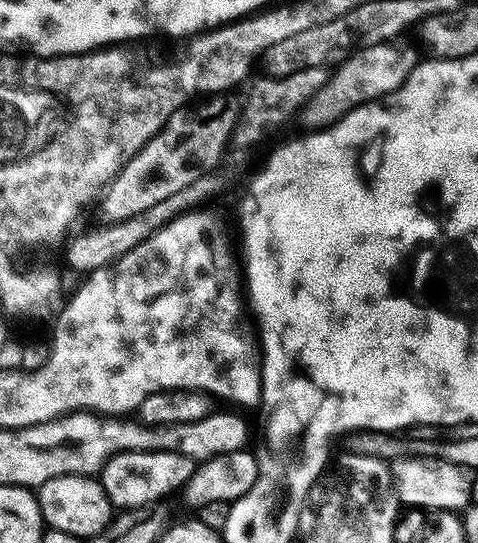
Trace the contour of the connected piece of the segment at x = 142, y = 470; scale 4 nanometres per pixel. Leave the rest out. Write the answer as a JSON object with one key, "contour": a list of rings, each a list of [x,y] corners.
{"contour":[[[122,451],[99,472],[113,508],[131,509],[167,500],[171,491],[179,492],[194,470],[193,460],[176,451]]]}

